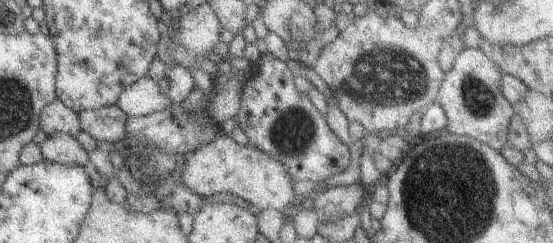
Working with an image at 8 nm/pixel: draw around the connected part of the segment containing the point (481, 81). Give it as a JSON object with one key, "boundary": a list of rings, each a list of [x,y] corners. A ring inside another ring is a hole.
{"boundary":[[[464,47],[452,61],[450,69],[443,73],[438,85],[436,103],[446,115],[446,131],[473,138],[481,145],[499,151],[507,144],[507,128],[513,110],[499,93],[498,67],[478,49]]]}

